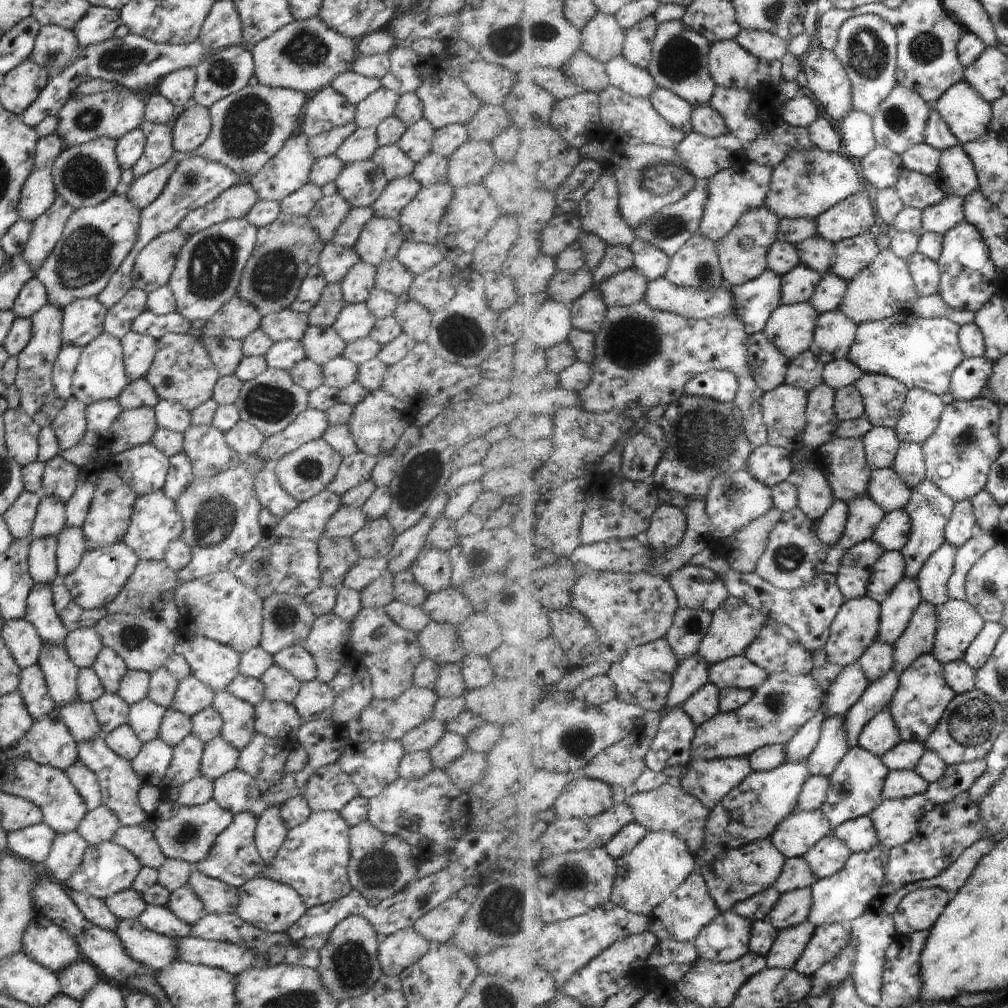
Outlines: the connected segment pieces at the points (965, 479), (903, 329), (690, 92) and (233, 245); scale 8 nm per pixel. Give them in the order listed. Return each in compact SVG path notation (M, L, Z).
M986 397L954 401L947 406L939 431L923 445L927 476L956 503L973 500L987 488L992 467L1003 454L999 437L1002 416L1000 405Z
M901 313L884 321L868 322L859 326L855 347L849 358L864 370L865 374L887 375L903 381L908 389L923 389L942 397L951 392L952 380L959 367L967 359L961 344L963 326L948 318L925 318L917 313Z
M686 21L667 22L660 24L654 45L654 58L649 71L658 84L684 97L695 107L710 105L719 84L711 73L711 48L713 42L695 28L688 26Z
M246 218L229 219L194 233L180 250L167 286L173 293L181 316L193 320L209 320L220 308L237 296L244 268L256 249L256 229Z

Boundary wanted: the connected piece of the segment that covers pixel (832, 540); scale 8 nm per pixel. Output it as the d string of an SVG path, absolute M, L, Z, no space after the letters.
M837 501L832 509L818 522L818 531L821 540L832 548L836 547L844 537L851 516L848 501Z

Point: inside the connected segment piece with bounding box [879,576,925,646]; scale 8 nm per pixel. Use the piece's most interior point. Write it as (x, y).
(899, 609)

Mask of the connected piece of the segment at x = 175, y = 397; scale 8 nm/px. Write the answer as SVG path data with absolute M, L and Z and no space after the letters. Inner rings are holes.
M169 333L157 341L157 352L145 377L160 400L181 403L192 412L212 399L220 376L207 351L189 333Z

